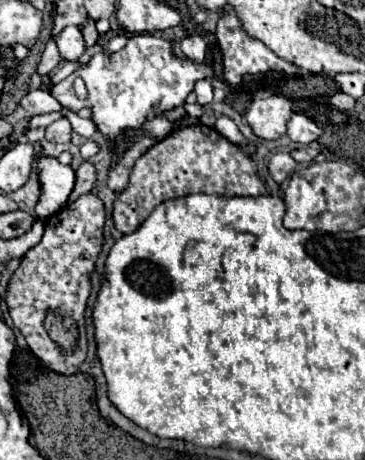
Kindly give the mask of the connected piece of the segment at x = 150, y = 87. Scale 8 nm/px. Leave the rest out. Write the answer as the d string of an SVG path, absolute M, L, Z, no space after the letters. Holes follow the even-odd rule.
M134 34L130 36L126 48L114 54L96 54L90 58L88 66L70 74L66 80L52 86L52 96L70 110L80 110L84 106L92 108L92 120L100 132L104 132L112 142L116 152L124 152L130 142L120 142L126 128L138 128L148 118L154 118L166 110L184 104L186 96L194 90L194 84L206 76L212 76L208 64L196 64L184 54L172 54L172 42L154 34ZM74 78L82 78L88 88L86 100L74 94Z

